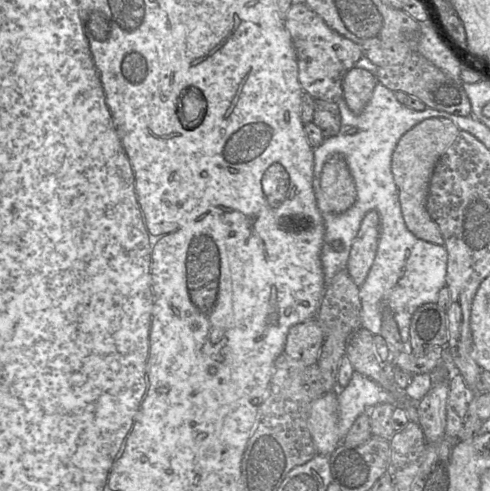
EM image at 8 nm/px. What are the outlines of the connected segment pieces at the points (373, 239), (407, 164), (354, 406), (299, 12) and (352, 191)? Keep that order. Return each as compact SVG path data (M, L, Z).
M371 210L362 220L358 234L352 243L347 263L347 271L358 287L364 283L373 265L379 236L379 214L375 210Z
M447 118L425 119L402 135L392 155L391 169L406 227L417 238L441 246L444 246L443 236L427 208L429 185L438 160L459 131L454 122Z
M354 371L349 384L338 391L340 443L357 417L378 404L397 405L396 397L379 384Z
M305 3L291 5L285 16L285 27L295 49L298 80L304 92L309 93L314 99L337 103L340 98L343 98L343 77L364 55L363 49L332 30Z
M334 154L325 162L320 185L330 212L342 214L356 201L357 193L354 179L344 157Z

